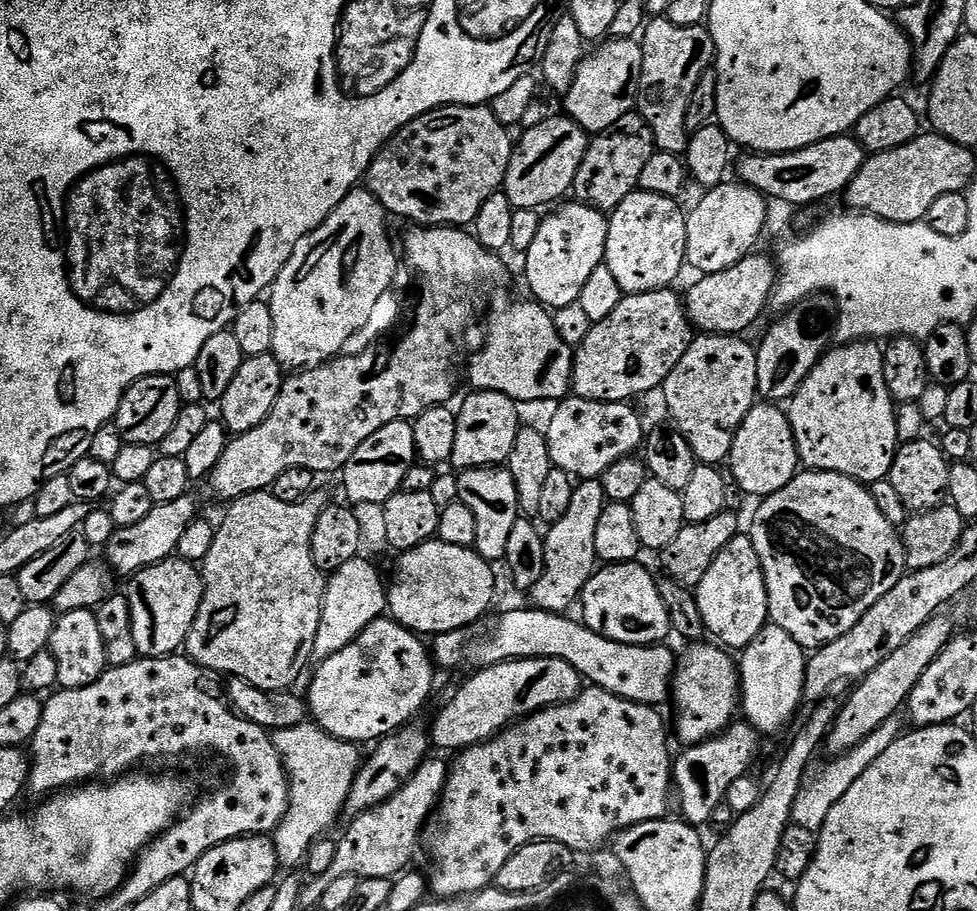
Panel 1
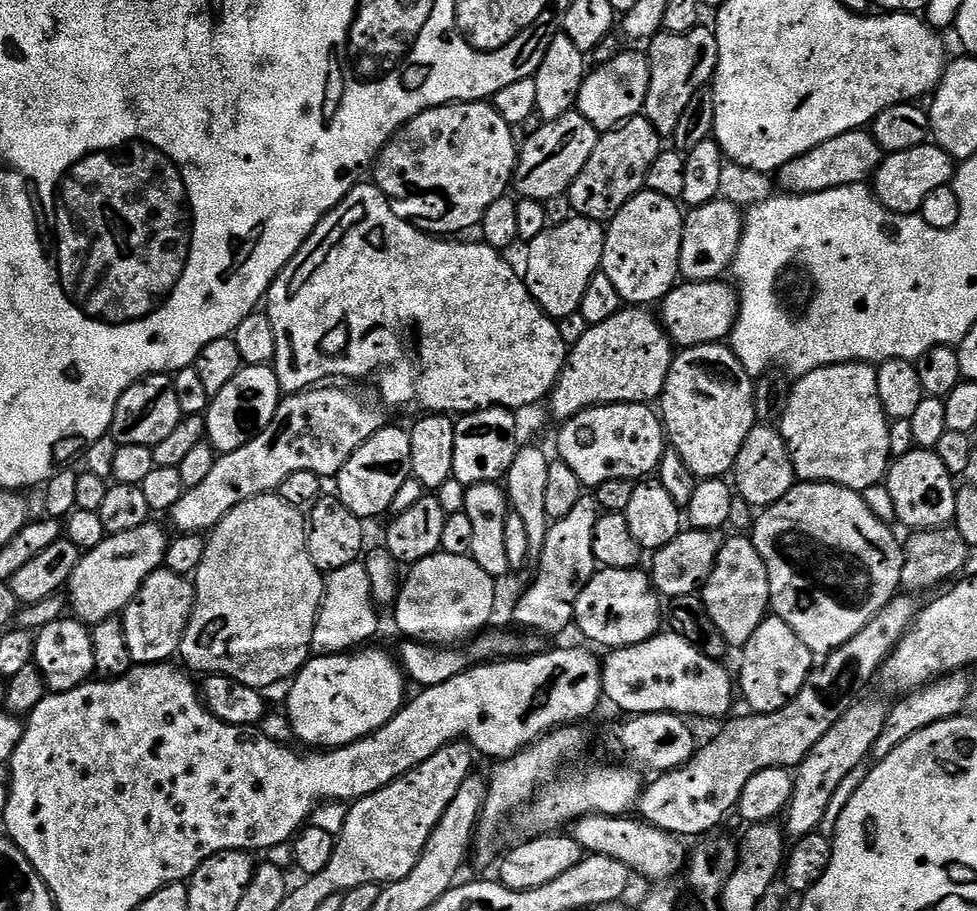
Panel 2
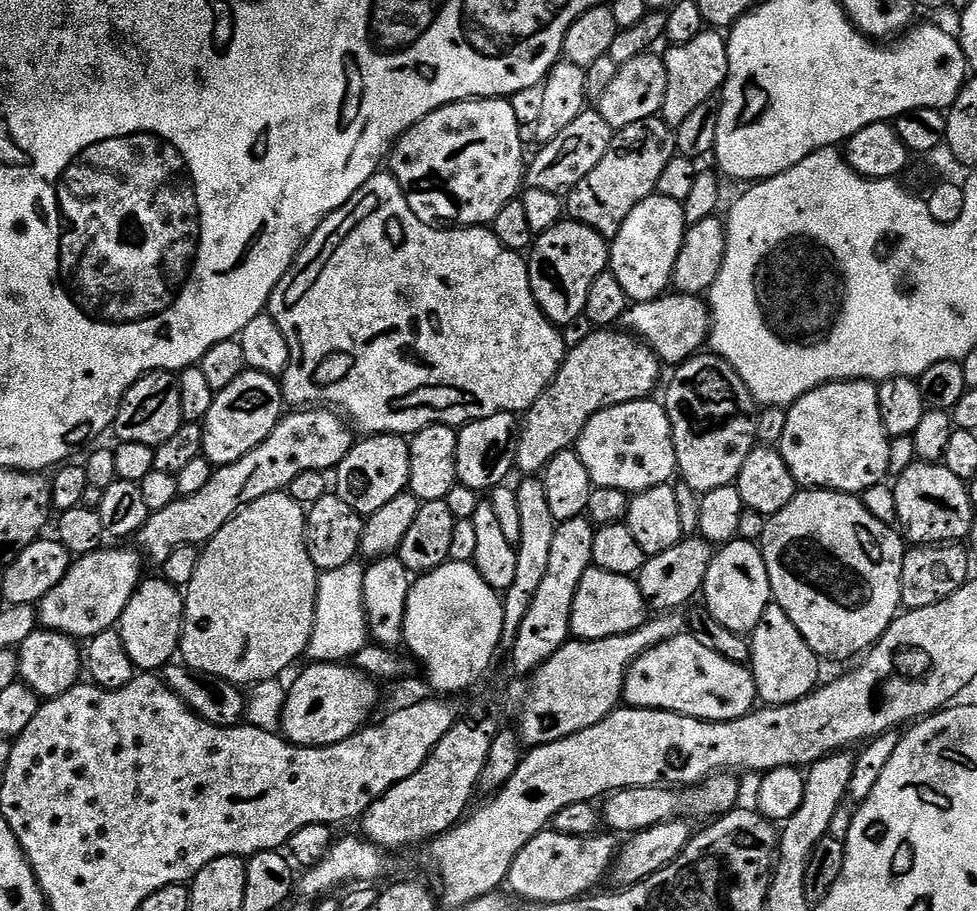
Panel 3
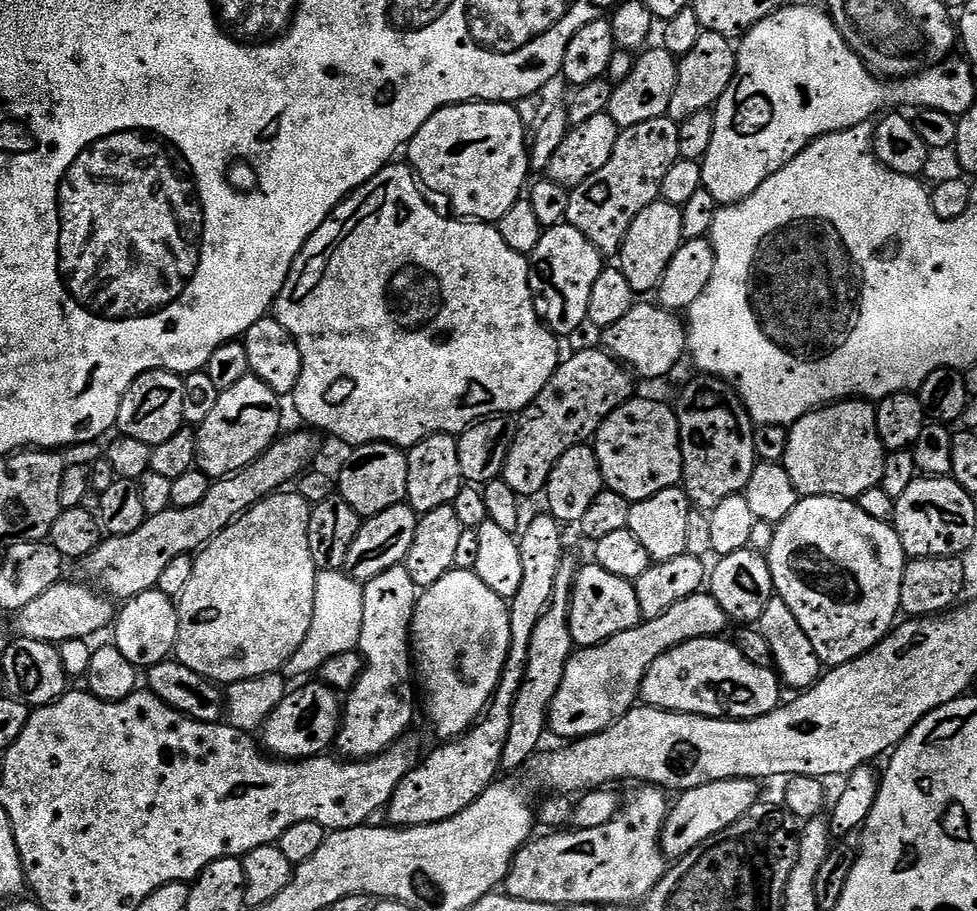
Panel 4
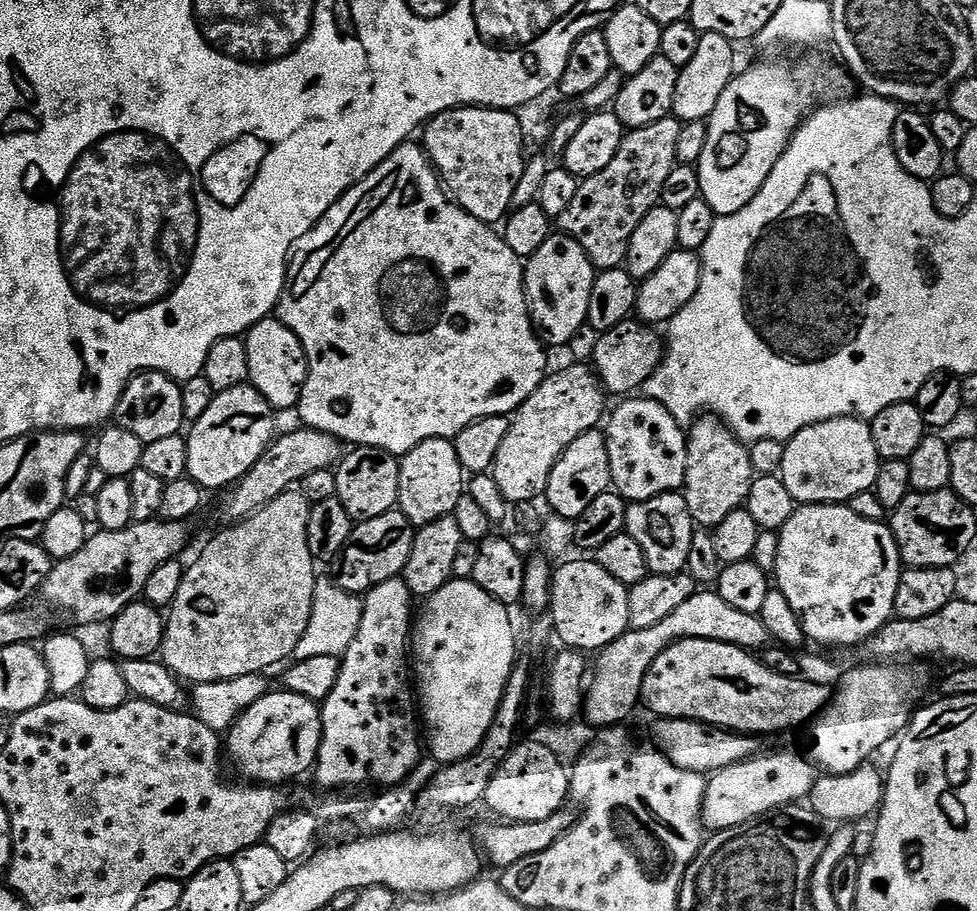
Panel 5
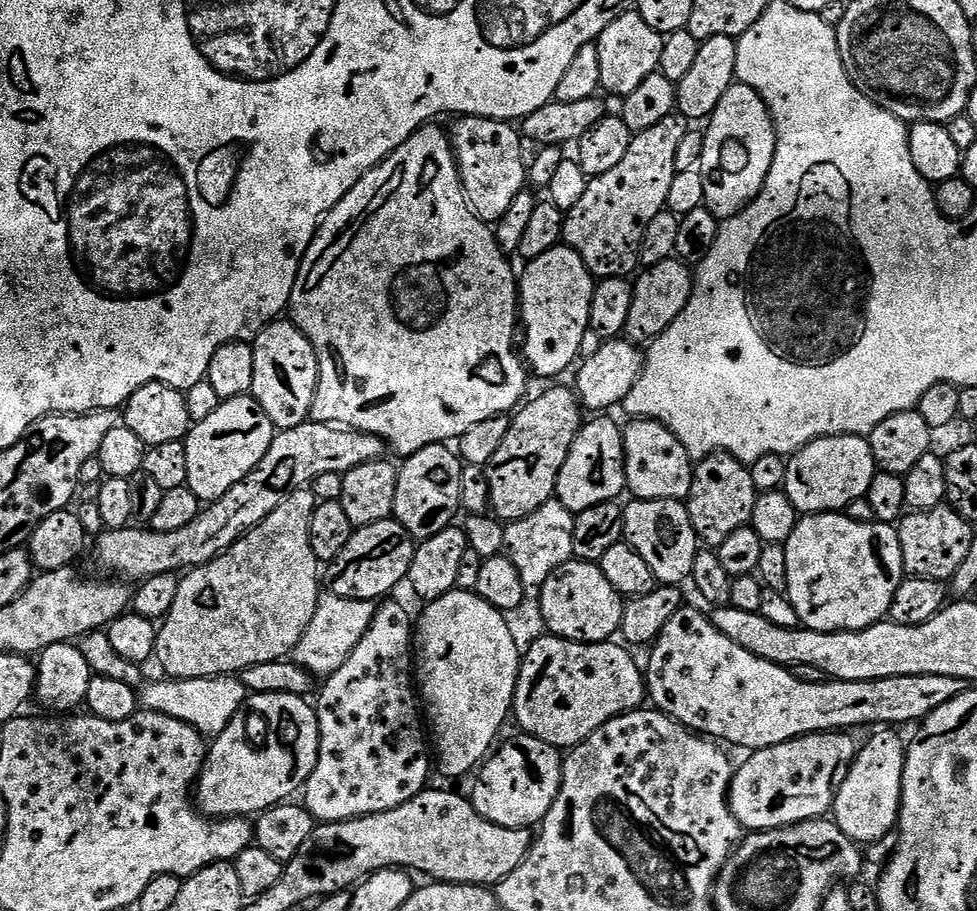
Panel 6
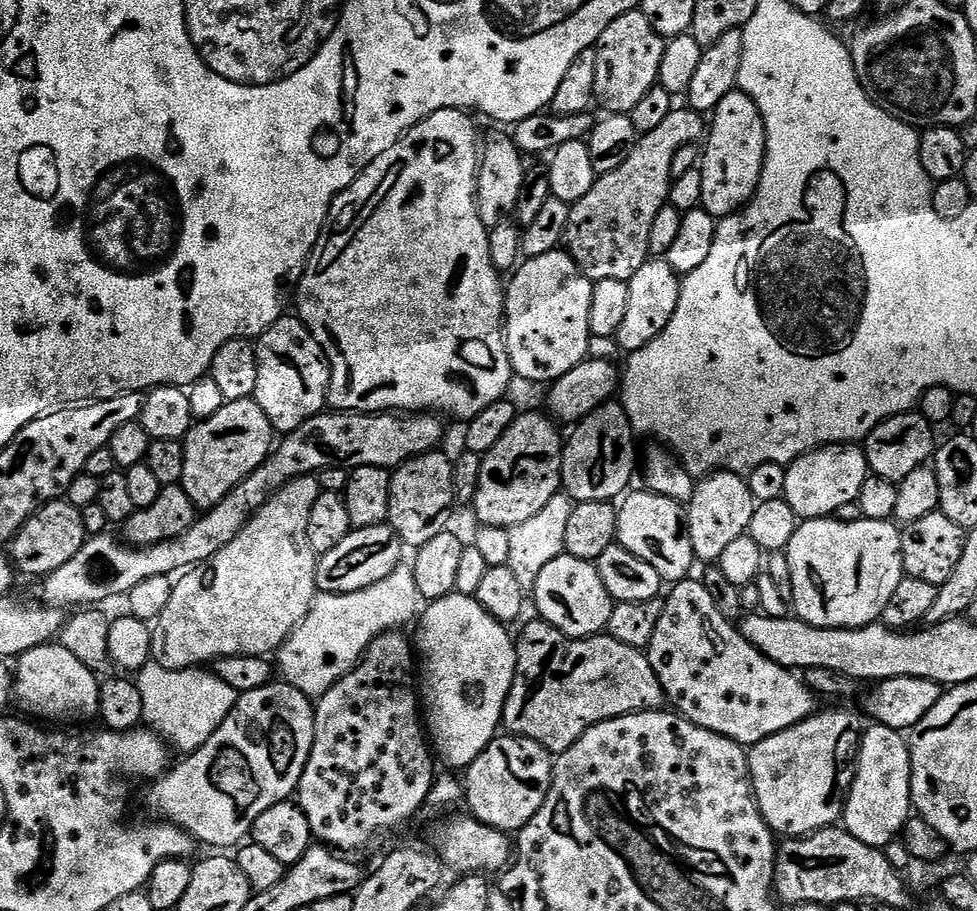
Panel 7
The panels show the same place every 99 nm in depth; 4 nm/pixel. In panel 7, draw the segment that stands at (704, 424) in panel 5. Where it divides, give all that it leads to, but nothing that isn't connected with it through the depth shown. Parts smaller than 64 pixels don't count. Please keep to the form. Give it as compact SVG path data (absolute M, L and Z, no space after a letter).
M717 470L703 477L697 483L691 500L686 504L688 533L697 561L718 562L726 546L730 546L734 538L747 533L750 518L754 518L756 506L754 494L750 494L748 481L741 473Z

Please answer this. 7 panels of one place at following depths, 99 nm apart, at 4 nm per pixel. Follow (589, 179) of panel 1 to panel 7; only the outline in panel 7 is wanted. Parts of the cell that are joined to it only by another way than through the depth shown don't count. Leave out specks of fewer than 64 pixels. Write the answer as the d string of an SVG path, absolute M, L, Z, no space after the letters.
M687 106L673 107L661 124L641 135L630 158L626 158L618 170L597 176L594 186L590 186L590 194L572 205L564 244L568 255L588 280L614 278L627 281L638 274L638 269L650 259L650 232L654 218L668 204L668 192L674 179L674 154L678 154L682 146L703 141L705 136L705 113Z

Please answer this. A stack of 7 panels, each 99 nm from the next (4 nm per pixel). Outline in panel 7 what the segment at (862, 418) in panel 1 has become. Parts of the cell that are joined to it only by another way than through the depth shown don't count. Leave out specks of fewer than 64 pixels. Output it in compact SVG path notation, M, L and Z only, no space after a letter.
M855 443L825 444L787 465L784 500L801 521L832 518L842 506L859 501L862 482L869 474L863 447Z

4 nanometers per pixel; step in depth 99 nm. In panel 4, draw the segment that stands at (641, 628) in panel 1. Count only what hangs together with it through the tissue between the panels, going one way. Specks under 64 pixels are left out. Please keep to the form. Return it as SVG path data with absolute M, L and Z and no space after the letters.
M588 562L585 568L583 565L576 573L568 621L573 645L580 648L601 644L614 638L614 634L622 634L622 630L637 628L642 622L642 617L635 583L617 578L614 574L602 570L602 566Z

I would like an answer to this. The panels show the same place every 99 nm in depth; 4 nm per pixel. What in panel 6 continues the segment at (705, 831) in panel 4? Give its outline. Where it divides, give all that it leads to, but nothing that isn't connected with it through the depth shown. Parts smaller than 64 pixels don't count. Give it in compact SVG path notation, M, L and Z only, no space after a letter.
M844 730L835 732L815 732L809 736L799 736L778 746L753 751L744 765L735 769L732 785L728 791L728 805L738 818L741 829L748 832L765 832L771 828L785 828L800 824L804 820L819 820L827 817L836 800L836 792L848 773L848 765L856 760L858 744L851 740Z

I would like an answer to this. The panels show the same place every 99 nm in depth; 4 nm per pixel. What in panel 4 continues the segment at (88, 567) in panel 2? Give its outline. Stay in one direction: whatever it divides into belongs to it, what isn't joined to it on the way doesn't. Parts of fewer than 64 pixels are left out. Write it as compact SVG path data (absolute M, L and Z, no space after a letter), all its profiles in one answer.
M61 582L50 586L46 594L38 594L34 602L30 602L22 610L15 612L15 635L59 646L65 644L67 640L88 640L95 632L102 631L107 624L109 627L114 620L113 601L97 591L95 587L84 582L79 583Z

